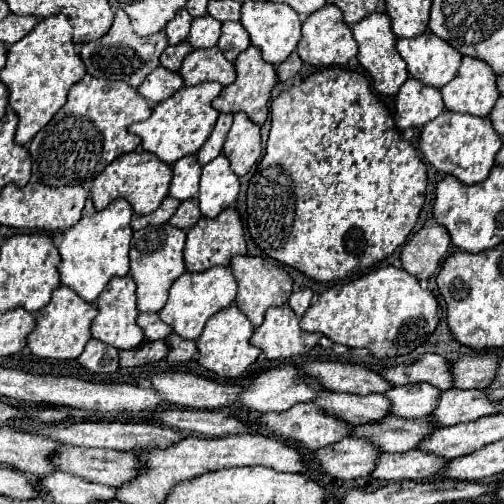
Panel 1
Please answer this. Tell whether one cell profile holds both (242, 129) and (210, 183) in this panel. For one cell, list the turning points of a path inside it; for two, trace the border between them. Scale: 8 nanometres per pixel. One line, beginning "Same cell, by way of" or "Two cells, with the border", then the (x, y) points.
Two cells, with the border (222, 153), (229, 159), (232, 171), (235, 172), (237, 176), (240, 177)

